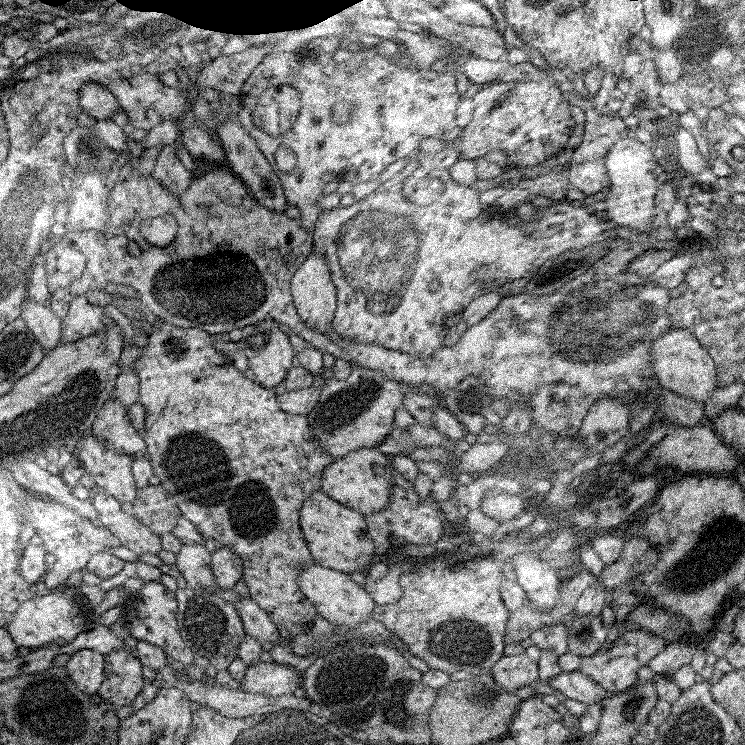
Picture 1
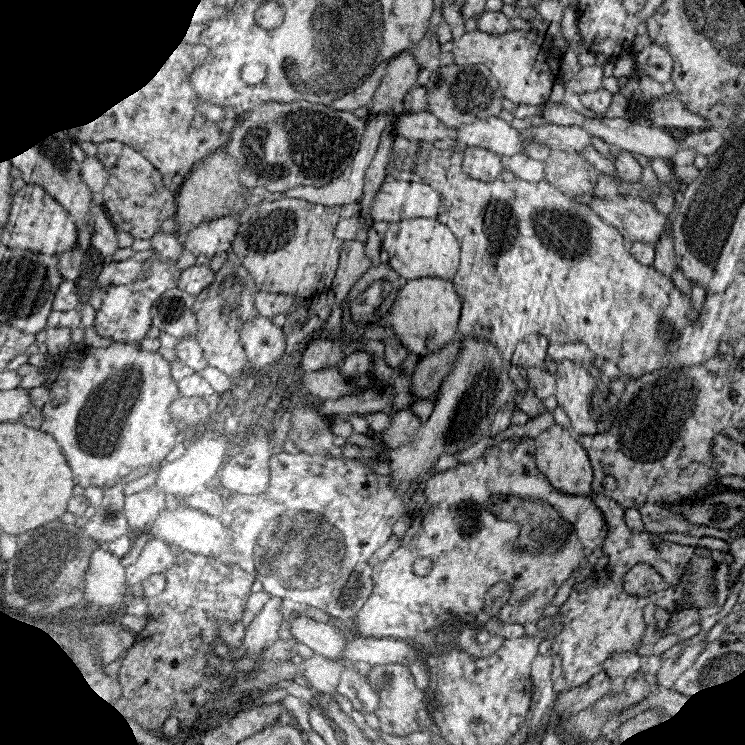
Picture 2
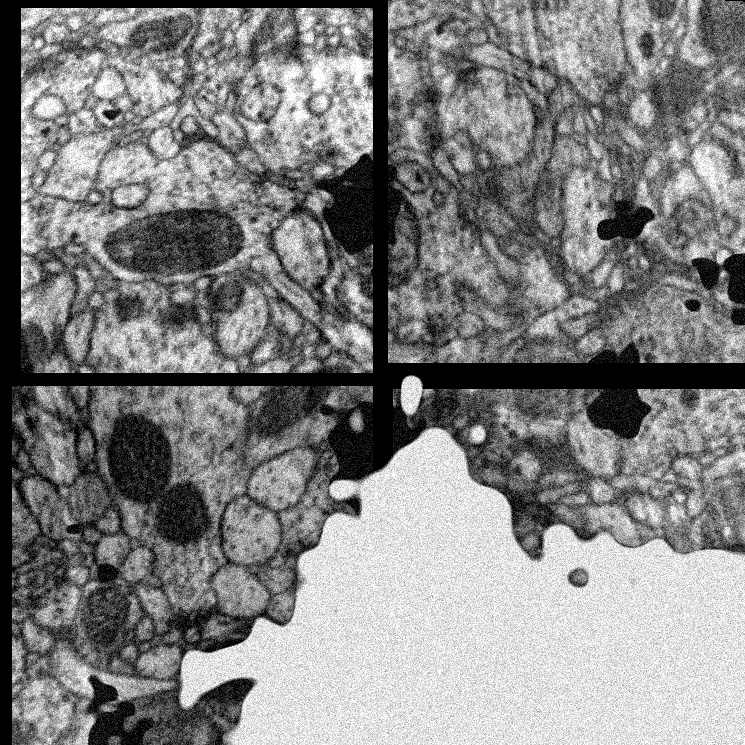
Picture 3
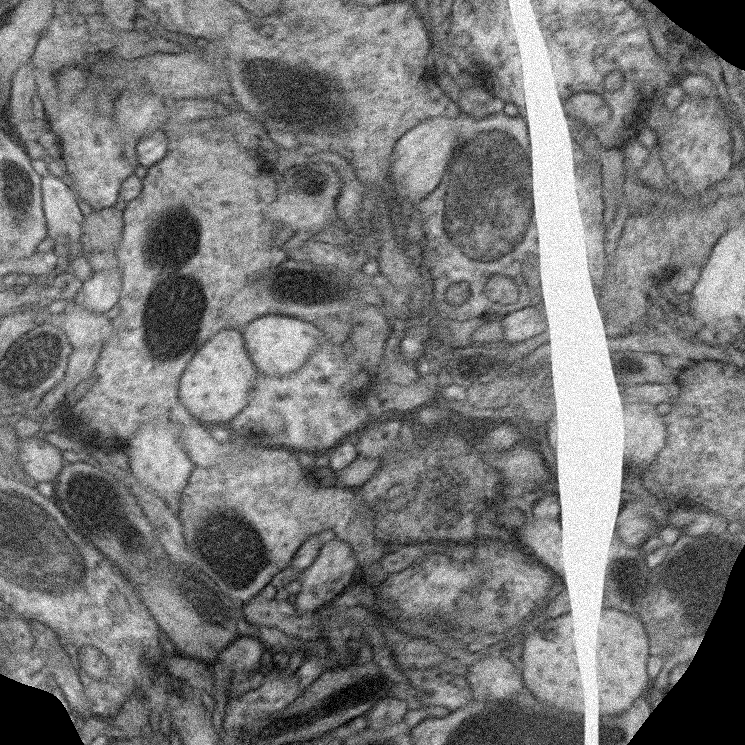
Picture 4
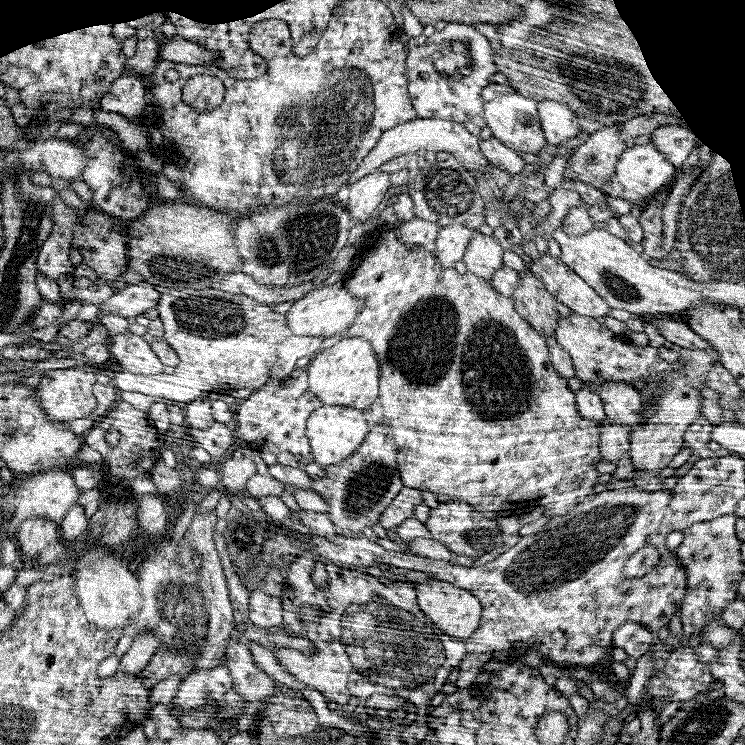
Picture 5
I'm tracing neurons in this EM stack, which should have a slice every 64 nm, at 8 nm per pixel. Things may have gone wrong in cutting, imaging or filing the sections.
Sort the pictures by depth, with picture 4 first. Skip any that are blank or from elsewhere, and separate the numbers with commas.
4, 5, 3, 1, 2

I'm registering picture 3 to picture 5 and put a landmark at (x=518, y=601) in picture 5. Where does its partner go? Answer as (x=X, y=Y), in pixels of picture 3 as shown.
(x=236, y=218)

